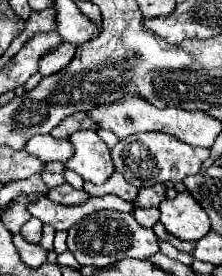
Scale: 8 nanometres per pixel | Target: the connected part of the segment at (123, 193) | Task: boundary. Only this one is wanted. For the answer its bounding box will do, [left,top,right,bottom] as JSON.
[84,171,138,201]

